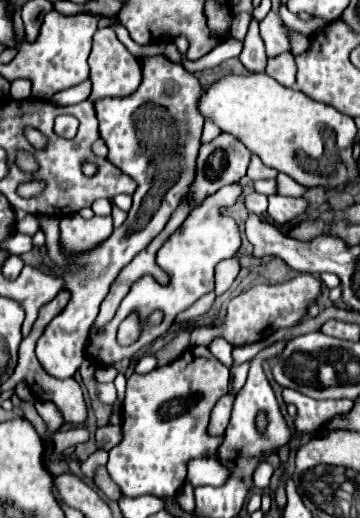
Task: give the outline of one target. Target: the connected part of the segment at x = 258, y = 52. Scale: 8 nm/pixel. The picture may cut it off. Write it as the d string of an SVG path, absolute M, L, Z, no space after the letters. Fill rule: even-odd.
M252 20L250 28L244 40L244 50L238 56L240 62L248 72L264 72L266 70L266 52L264 52L264 43L260 36L259 22Z

